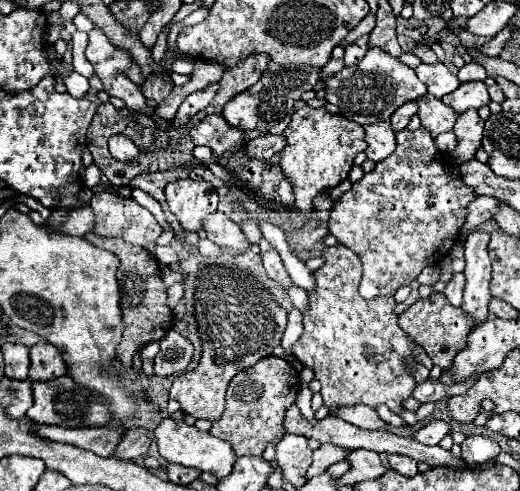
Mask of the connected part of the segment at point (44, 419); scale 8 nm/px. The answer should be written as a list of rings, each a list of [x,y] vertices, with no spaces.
[[[70,376],[54,378],[48,382],[34,382],[32,392],[34,392],[34,406],[28,410],[26,416],[36,424],[54,424],[62,428],[90,428],[90,426],[106,426],[112,420],[110,404],[102,398],[102,394],[80,386]]]

